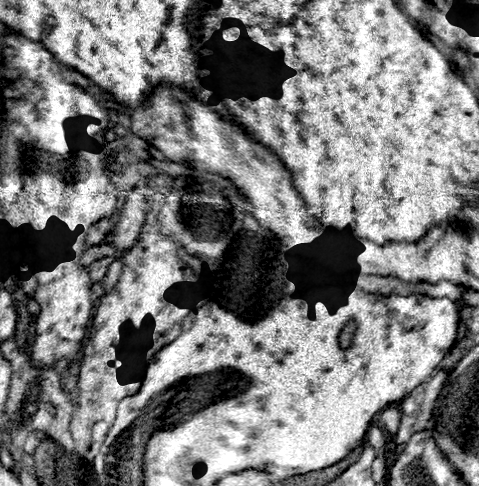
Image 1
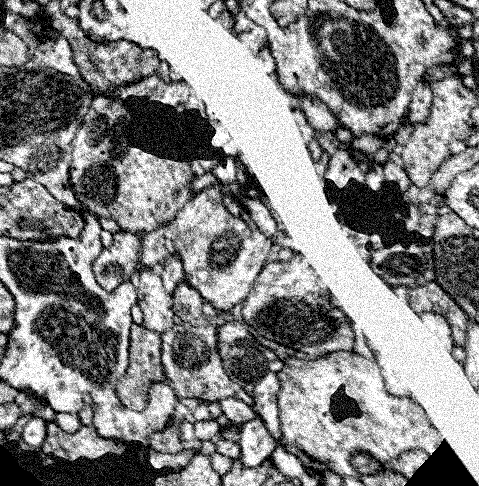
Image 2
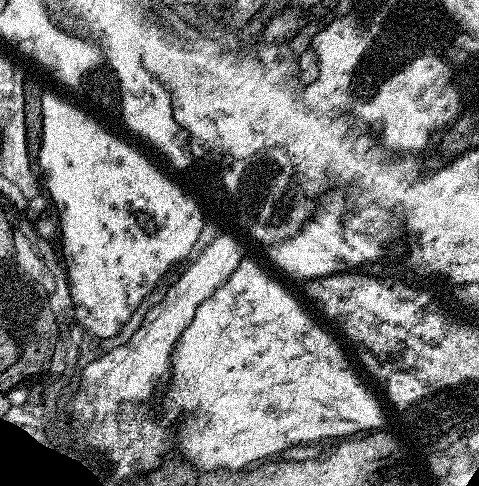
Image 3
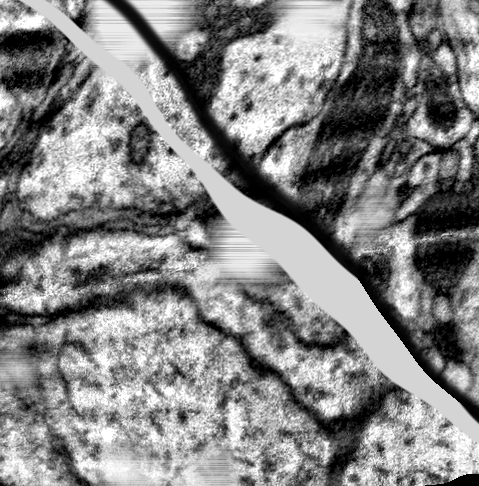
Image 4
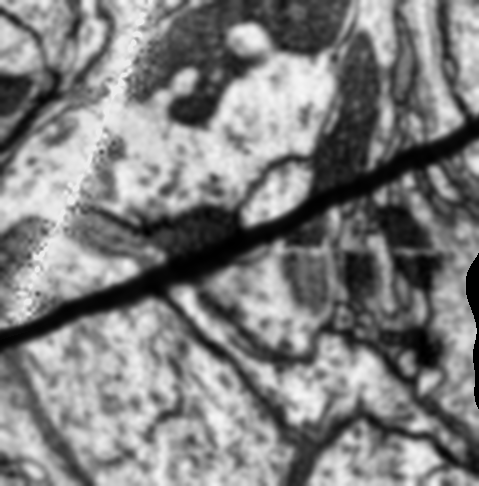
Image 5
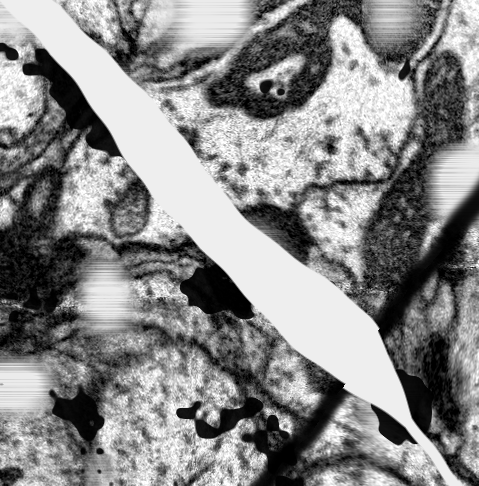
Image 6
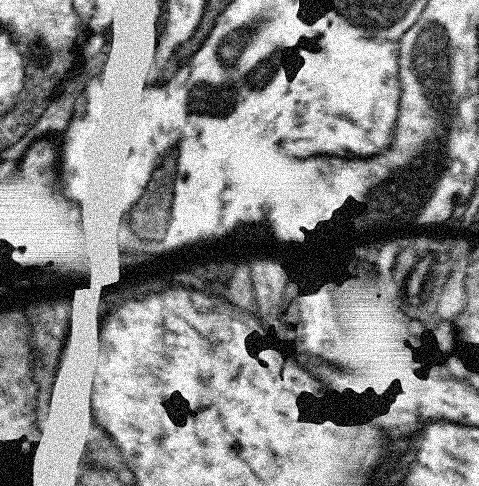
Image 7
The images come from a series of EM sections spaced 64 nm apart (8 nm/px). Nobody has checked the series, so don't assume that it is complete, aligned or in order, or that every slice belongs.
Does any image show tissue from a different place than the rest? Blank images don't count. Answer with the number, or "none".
2

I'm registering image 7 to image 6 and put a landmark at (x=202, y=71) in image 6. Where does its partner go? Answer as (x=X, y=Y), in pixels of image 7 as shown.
(x=182, y=68)

